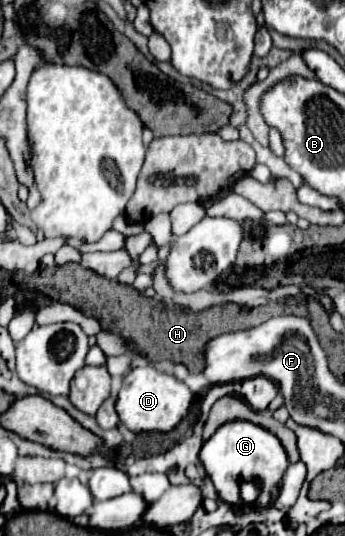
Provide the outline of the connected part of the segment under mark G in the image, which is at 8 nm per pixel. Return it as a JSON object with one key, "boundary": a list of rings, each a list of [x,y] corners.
{"boundary":[[[235,420],[235,422],[227,422],[225,426],[221,426],[217,430],[217,434],[213,434],[213,438],[209,438],[199,454],[207,476],[211,478],[217,494],[221,500],[225,500],[229,504],[229,498],[239,498],[237,486],[239,480],[257,474],[261,476],[261,496],[257,500],[257,508],[265,510],[271,508],[279,496],[279,488],[281,488],[281,480],[283,474],[289,466],[287,462],[287,452],[281,446],[279,438],[275,434],[271,434],[269,430],[253,424],[253,422],[245,422],[245,420]]]}

